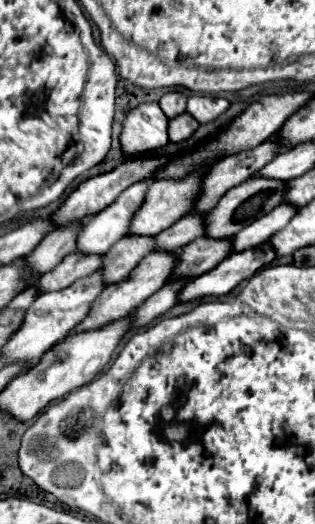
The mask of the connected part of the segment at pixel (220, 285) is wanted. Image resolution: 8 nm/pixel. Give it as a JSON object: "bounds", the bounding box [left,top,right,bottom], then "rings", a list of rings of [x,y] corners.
{"bounds":[178,243,274,303],"rings":[[[264,243],[264,247],[242,251],[240,255],[230,255],[218,263],[212,271],[192,279],[178,293],[178,303],[188,303],[202,297],[222,297],[230,293],[240,281],[250,279],[258,269],[270,265],[274,251]]]}

